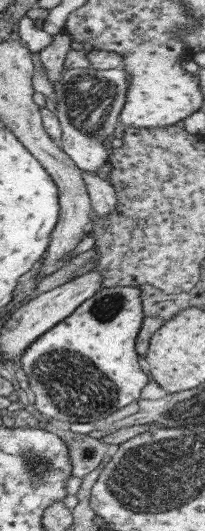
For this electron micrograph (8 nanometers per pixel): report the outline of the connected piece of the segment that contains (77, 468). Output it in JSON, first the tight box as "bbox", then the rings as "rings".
{"bbox":[63,432,113,480],"rings":[[[63,432],[63,443],[71,448],[71,473],[69,476],[77,480],[85,477],[89,472],[95,471],[105,456],[110,454],[113,448],[105,442],[89,436],[75,436],[69,440],[69,432]]]}

